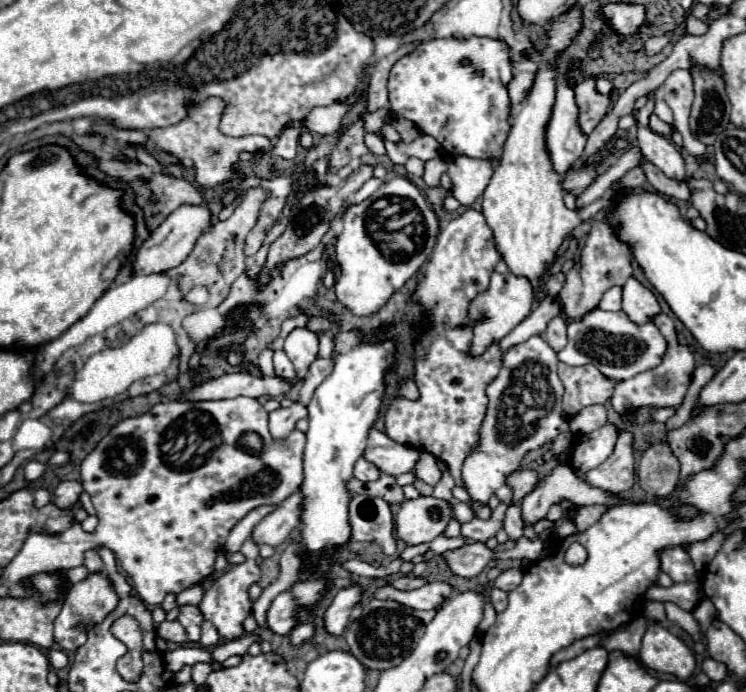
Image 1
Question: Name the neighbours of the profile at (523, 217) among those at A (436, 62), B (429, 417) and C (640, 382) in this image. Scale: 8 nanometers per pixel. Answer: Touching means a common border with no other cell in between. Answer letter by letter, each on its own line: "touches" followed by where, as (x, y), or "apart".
A: touches (505, 140)
B: touches (491, 233)
C: apart

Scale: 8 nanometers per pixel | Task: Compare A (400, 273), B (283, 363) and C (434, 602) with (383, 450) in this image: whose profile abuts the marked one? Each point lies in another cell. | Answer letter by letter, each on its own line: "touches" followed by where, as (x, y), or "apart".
A: apart
B: apart
C: apart

